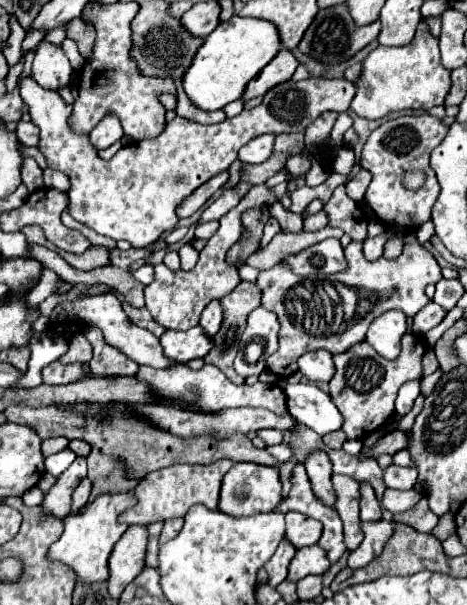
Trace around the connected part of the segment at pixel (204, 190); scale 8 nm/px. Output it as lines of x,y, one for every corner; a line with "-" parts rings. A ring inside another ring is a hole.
228,171
216,175
216,177
212,177
208,183
200,185
196,191
192,191
188,197
184,197
184,201
176,207
176,215
178,215
178,217
190,217
192,213
196,213
196,211
208,201
208,197
210,197
220,185
224,185
226,181
228,181

